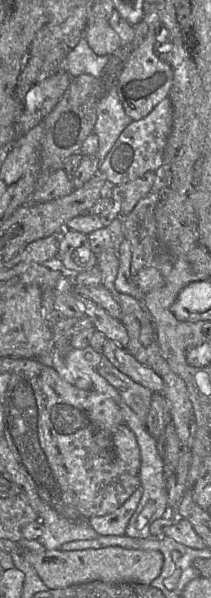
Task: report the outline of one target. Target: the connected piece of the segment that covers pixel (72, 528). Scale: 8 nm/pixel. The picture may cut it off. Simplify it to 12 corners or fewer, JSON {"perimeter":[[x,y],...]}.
{"perimeter":[[41,500],[46,550],[100,535],[88,520],[71,520]]}

